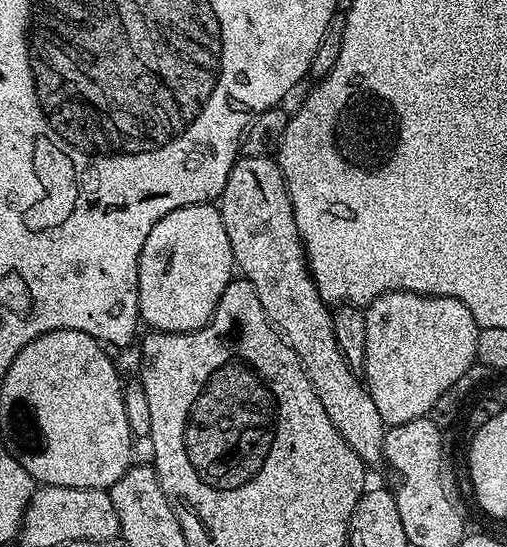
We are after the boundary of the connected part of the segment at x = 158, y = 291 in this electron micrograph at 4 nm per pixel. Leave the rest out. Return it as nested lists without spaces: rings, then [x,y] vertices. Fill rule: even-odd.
[[[214,203],[181,206],[161,218],[149,230],[139,255],[139,319],[156,332],[198,332],[205,327],[233,278],[235,259],[225,234],[225,222]]]

